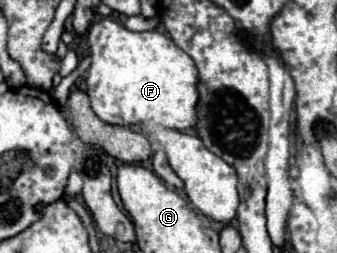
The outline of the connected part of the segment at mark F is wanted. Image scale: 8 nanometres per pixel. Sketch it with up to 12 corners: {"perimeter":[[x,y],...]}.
{"perimeter":[[87,30],[107,124],[197,122],[197,68],[161,32]]}

